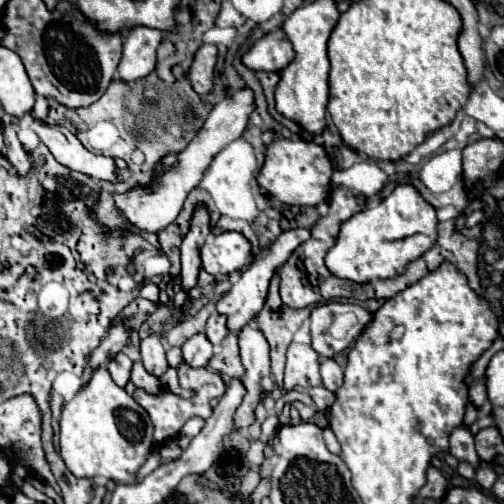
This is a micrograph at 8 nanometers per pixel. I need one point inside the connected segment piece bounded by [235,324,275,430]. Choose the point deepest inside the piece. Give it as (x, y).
(257, 379)

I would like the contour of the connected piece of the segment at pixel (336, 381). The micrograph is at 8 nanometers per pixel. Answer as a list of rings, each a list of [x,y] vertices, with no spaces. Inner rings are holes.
[[[327,358],[321,364],[321,378],[323,378],[323,386],[335,392],[343,384],[343,368],[335,360]]]

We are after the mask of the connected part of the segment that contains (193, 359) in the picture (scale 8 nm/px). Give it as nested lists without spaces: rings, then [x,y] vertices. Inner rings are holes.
[[[195,334],[181,346],[181,350],[183,350],[183,360],[195,368],[199,366],[205,368],[213,356],[213,344],[207,340],[205,334]]]

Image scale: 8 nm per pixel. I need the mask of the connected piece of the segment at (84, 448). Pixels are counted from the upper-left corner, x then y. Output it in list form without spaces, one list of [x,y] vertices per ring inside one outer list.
[[[105,366],[97,368],[91,382],[83,386],[71,402],[63,406],[61,414],[61,458],[65,460],[67,468],[77,478],[109,478],[117,484],[135,484],[137,472],[145,464],[145,460],[153,454],[153,426],[149,414],[123,390],[119,388]]]

